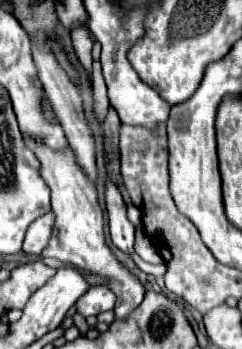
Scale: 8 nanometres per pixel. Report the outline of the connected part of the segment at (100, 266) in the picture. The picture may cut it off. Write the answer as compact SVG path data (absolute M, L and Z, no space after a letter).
M37 147L37 151L33 153L41 161L41 177L51 189L51 213L55 215L51 239L43 249L41 257L55 257L63 263L75 265L79 271L103 277L105 279L103 285L109 287L117 297L113 309L115 317L125 319L143 301L145 287L109 249L103 231L103 209L99 205L95 187L89 183L89 179L85 179L83 171L75 165L73 153L69 153L69 159L65 159L65 155L53 155L53 151L45 151L45 147Z

